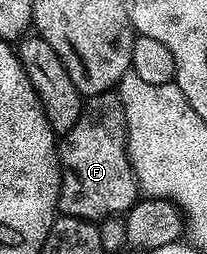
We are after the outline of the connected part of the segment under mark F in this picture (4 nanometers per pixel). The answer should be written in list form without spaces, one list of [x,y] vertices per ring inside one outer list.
[[[117,91],[101,92],[83,103],[76,126],[61,137],[58,162],[62,166],[61,215],[101,222],[121,217],[138,203],[140,189],[126,152],[126,115]]]

